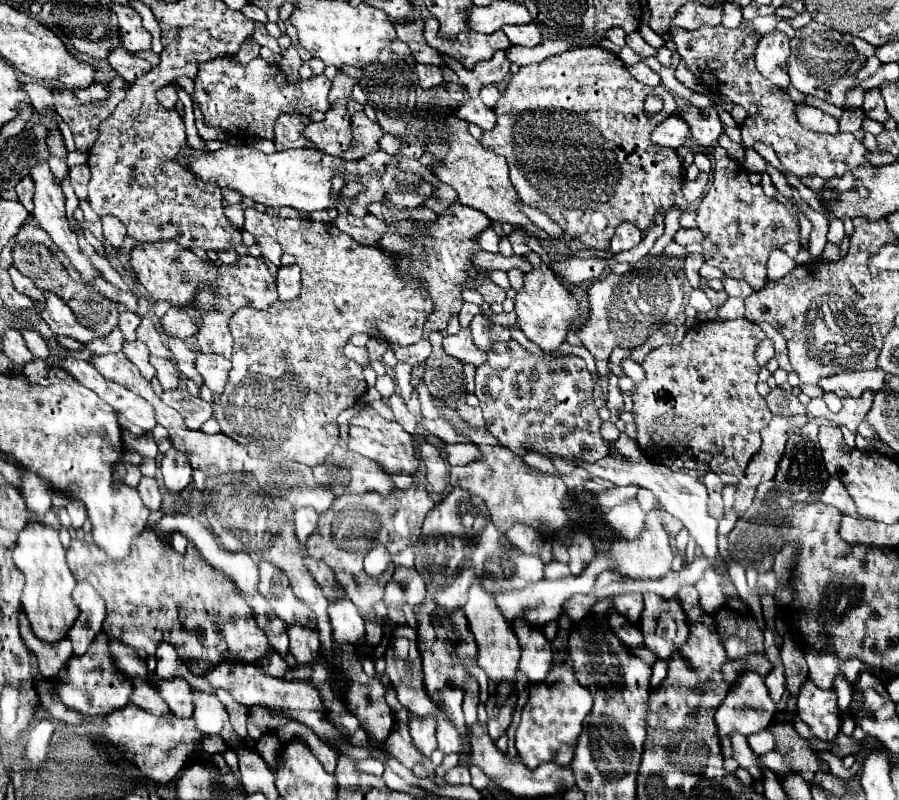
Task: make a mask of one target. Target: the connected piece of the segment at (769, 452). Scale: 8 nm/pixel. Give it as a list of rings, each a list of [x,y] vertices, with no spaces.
[[[773,417],[771,423],[761,431],[763,445],[759,453],[751,459],[751,463],[745,469],[743,479],[739,481],[737,493],[735,493],[735,513],[739,517],[745,515],[745,509],[751,507],[755,489],[761,481],[769,481],[775,477],[777,465],[781,461],[781,455],[785,451],[785,441],[787,441],[787,431],[790,427],[790,420],[784,417]]]

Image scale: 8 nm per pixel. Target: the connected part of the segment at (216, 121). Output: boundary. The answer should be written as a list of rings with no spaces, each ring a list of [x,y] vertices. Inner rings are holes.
[[[217,57],[213,61],[201,63],[193,83],[193,103],[201,109],[209,127],[219,127],[229,133],[233,133],[235,129],[245,135],[263,137],[269,141],[275,139],[273,125],[281,113],[309,115],[315,109],[321,109],[325,113],[331,107],[327,99],[331,81],[325,75],[287,83],[287,75],[277,65],[271,65],[261,57],[255,57],[247,65],[233,63],[229,57]]]

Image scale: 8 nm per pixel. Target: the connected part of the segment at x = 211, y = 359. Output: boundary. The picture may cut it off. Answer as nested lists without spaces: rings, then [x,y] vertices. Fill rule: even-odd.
[[[197,353],[197,361],[195,361],[199,373],[203,375],[205,385],[211,389],[211,393],[221,395],[227,379],[229,379],[229,371],[231,371],[231,361],[219,355],[205,355],[205,353]]]

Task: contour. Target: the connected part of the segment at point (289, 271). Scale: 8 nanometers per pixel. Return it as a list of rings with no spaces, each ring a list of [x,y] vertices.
[[[297,265],[279,267],[279,273],[277,273],[279,301],[291,301],[291,299],[295,299],[299,295],[299,289],[301,289],[299,267]]]

